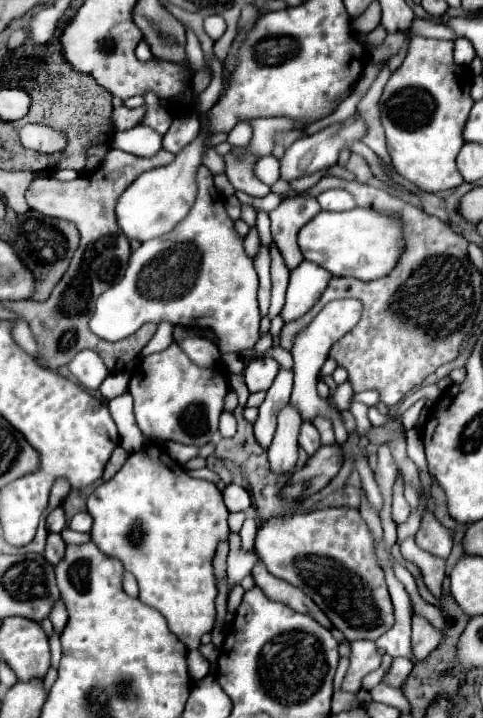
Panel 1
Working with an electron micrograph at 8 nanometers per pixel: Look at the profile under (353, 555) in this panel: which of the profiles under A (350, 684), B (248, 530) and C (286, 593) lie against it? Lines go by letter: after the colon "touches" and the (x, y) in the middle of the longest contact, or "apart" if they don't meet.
A: touches (363, 639)
B: touches (254, 538)
C: touches (300, 589)

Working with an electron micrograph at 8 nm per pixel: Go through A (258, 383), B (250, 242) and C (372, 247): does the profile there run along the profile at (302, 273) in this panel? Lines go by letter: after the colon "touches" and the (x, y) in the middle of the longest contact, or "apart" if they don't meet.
A: apart
B: apart
C: touches (319, 266)

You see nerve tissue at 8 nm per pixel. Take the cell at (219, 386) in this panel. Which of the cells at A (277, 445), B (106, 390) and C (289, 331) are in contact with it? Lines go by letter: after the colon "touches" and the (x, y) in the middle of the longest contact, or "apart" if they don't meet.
A: apart
B: touches (129, 381)
C: apart

